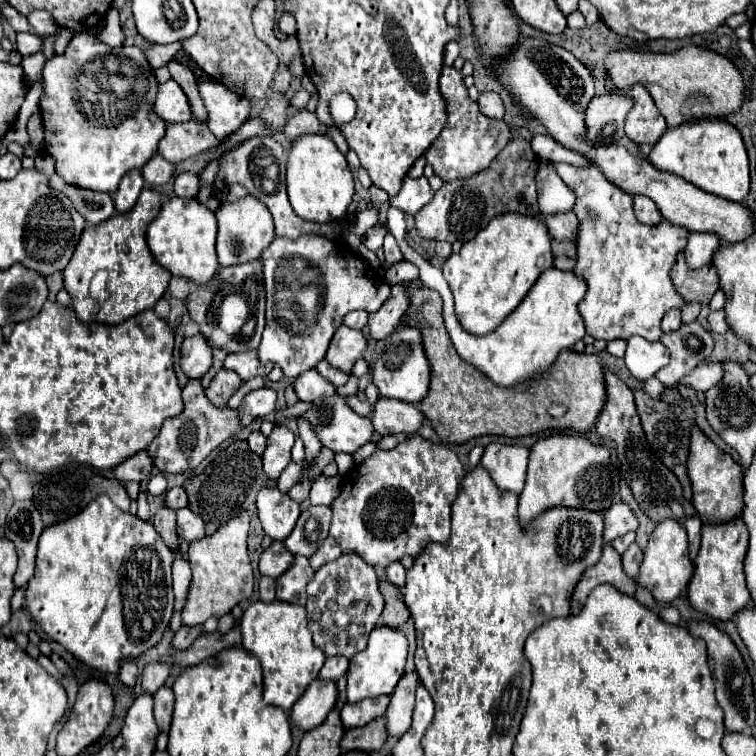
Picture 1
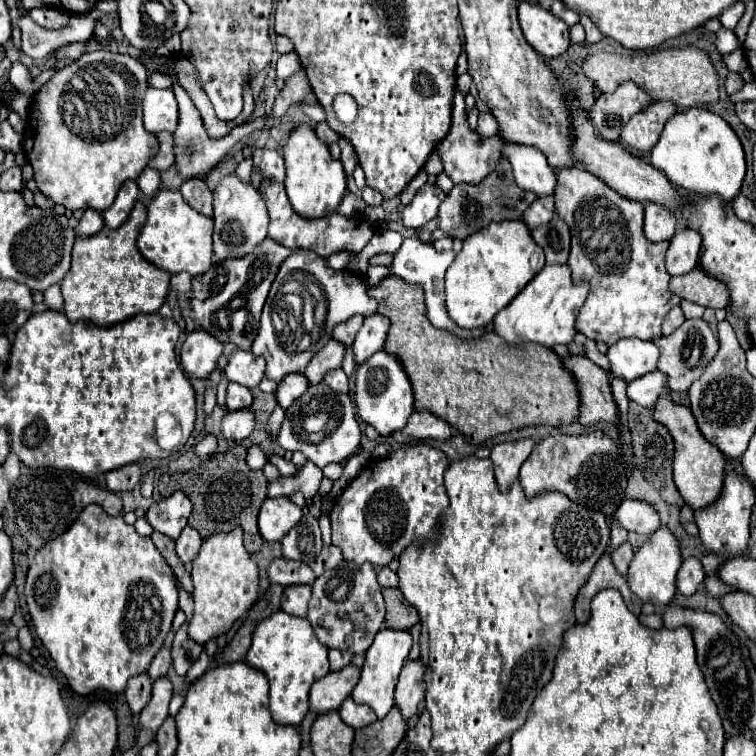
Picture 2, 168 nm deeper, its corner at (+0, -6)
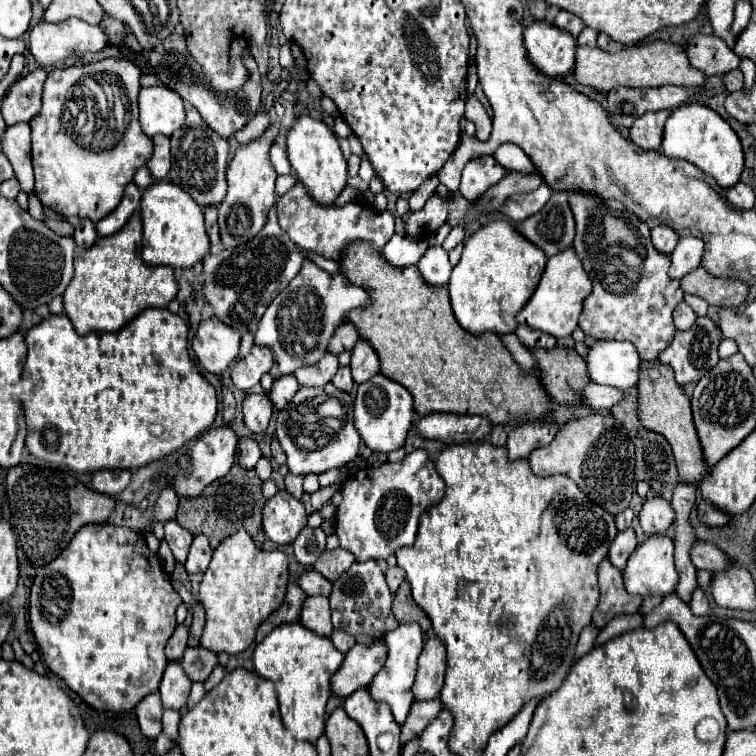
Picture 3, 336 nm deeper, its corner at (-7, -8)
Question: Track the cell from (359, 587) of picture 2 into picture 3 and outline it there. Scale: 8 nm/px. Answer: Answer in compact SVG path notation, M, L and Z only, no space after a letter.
M376 561L354 563L346 573L342 573L332 583L330 611L334 631L346 631L348 635L354 637L368 635L372 639L380 639L384 635L384 619L388 617L390 609L392 609L392 593Z

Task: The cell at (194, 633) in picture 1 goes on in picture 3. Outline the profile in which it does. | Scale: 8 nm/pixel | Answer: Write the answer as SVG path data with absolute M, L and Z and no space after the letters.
M186 647L180 663L192 681L206 681L214 665L218 663L218 657L216 653L206 651L204 647Z

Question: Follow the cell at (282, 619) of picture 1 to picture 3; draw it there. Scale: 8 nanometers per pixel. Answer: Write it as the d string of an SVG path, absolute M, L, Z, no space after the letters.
M284 623L256 645L252 655L254 669L260 677L266 677L276 685L282 723L292 737L316 743L324 731L324 707L330 697L330 677L336 673L342 659L344 655L328 637L322 637L300 623Z

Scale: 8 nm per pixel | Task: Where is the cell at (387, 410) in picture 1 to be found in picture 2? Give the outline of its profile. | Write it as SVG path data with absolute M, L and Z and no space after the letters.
M413 411L407 425L395 433L395 437L391 437L393 441L397 443L411 443L415 439L449 439L453 435L453 427L435 417L433 413L427 413L427 411Z

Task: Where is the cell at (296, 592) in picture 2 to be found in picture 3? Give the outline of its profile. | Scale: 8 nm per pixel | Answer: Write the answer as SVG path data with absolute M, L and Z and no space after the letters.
M308 597L302 605L300 611L300 623L324 637L332 633L330 625L330 607L328 607L328 597Z

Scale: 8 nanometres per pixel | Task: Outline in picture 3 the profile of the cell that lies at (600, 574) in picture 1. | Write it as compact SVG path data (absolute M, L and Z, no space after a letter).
M604 559L600 563L598 581L600 581L600 601L598 601L600 615L592 615L592 625L596 629L604 629L620 613L636 613L640 609L642 597L630 595L624 589L622 573L610 563L610 559Z

